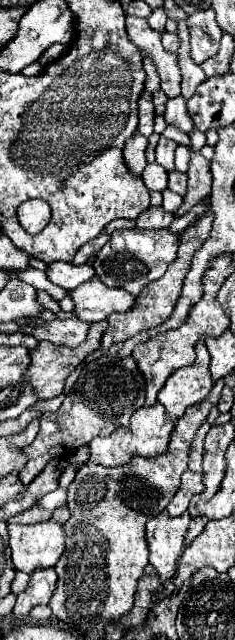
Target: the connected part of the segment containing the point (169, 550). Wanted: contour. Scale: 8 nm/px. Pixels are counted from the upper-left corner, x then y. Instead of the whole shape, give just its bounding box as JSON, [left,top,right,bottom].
[146,511,190,583]

